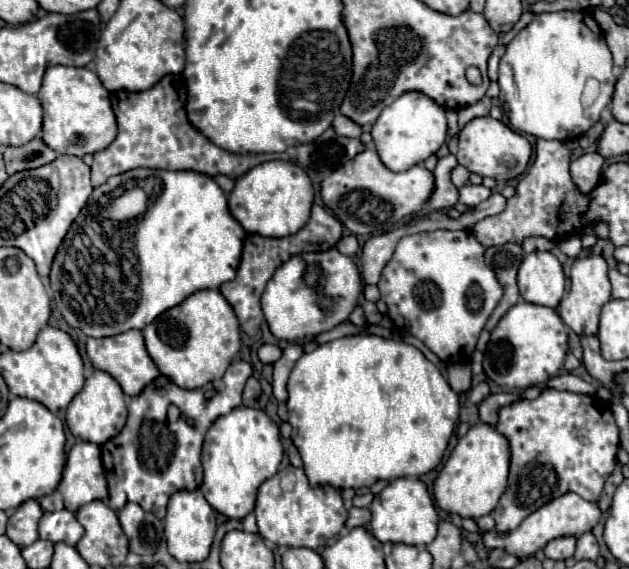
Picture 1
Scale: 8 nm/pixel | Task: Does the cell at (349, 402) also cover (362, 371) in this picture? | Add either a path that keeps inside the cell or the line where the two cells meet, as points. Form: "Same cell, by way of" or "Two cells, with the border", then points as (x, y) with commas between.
Same cell, by way of (363, 388)

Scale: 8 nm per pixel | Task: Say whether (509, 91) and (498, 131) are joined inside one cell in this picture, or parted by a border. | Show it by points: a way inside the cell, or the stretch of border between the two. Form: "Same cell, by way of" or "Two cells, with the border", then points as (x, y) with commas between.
Two cells, with the border (505, 120), (508, 123), (509, 127), (511, 127), (511, 129), (514, 129), (519, 133), (523, 133), (523, 135), (528, 137)

